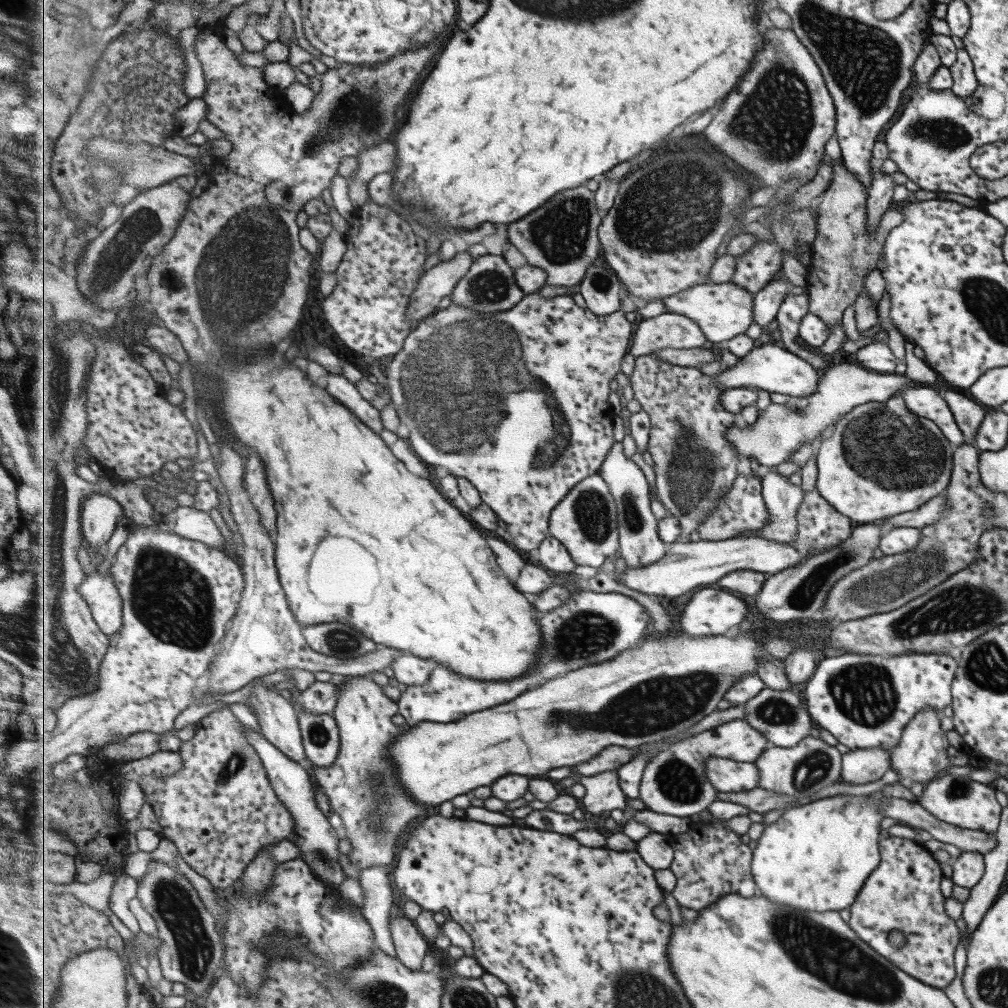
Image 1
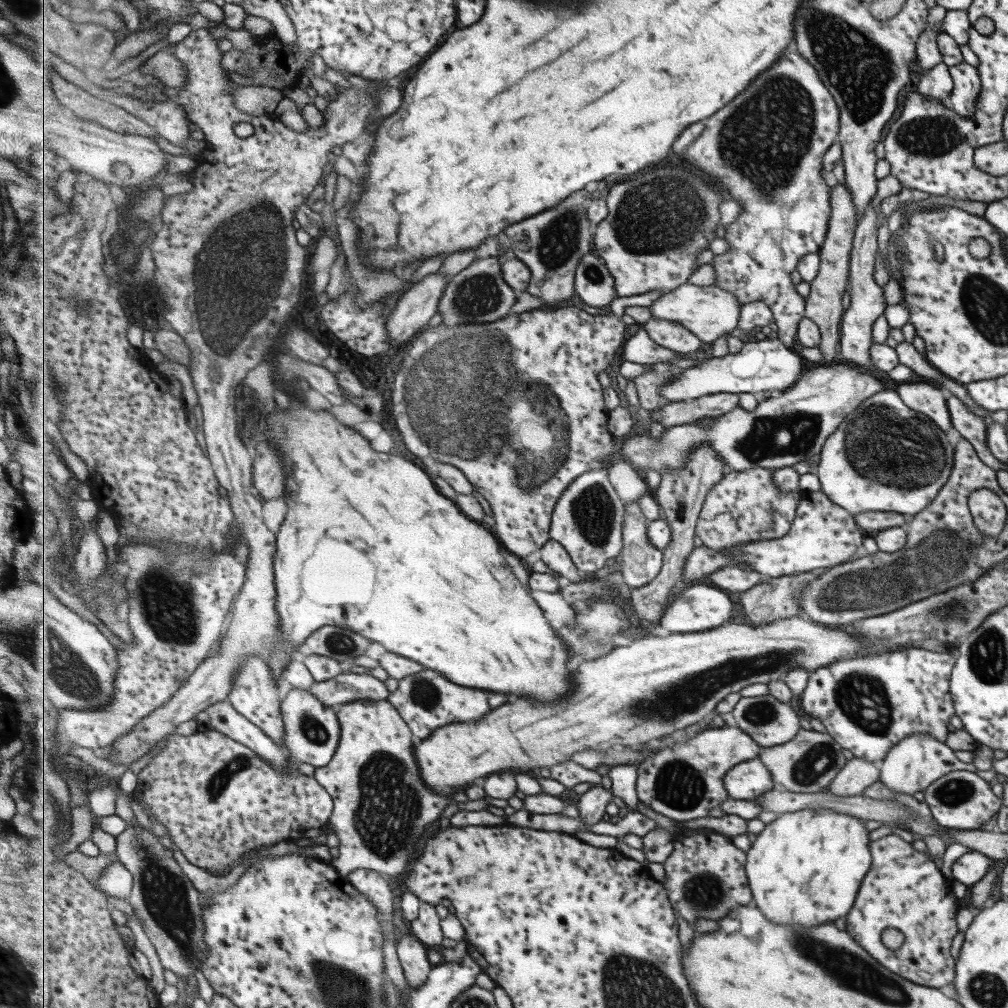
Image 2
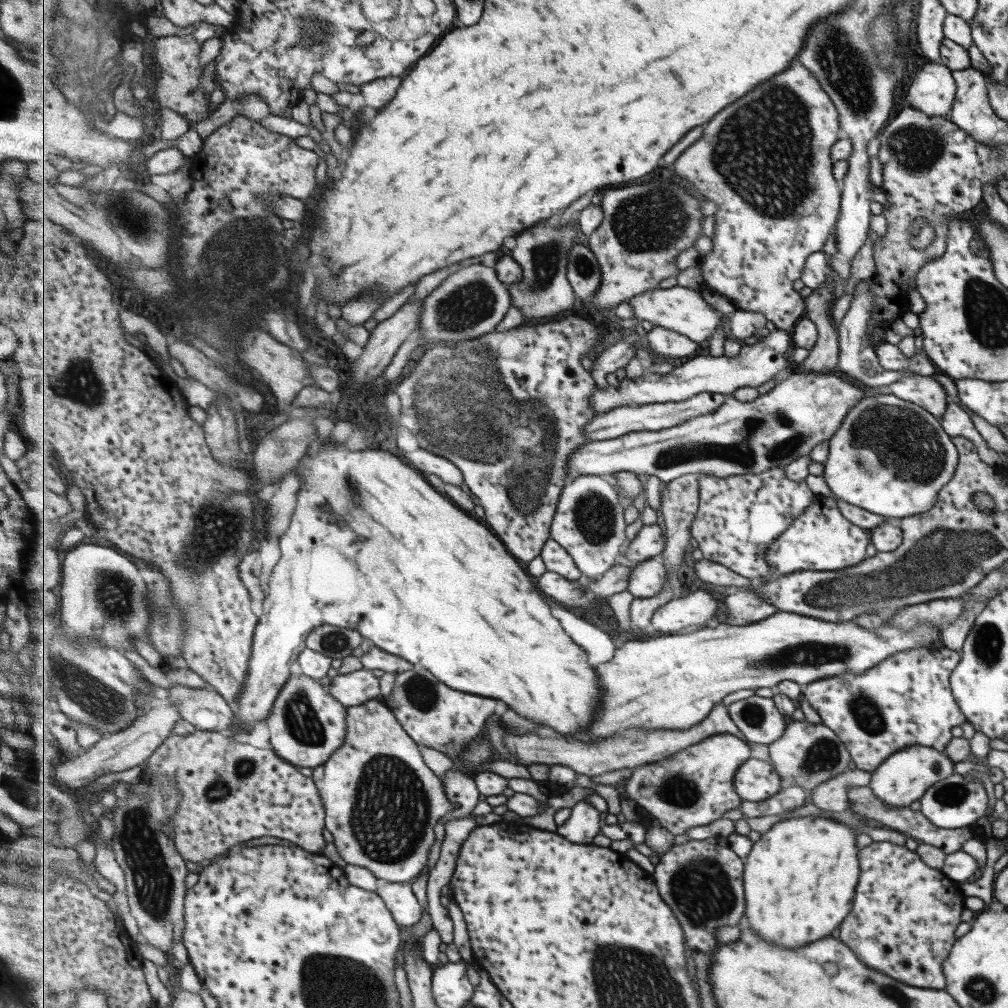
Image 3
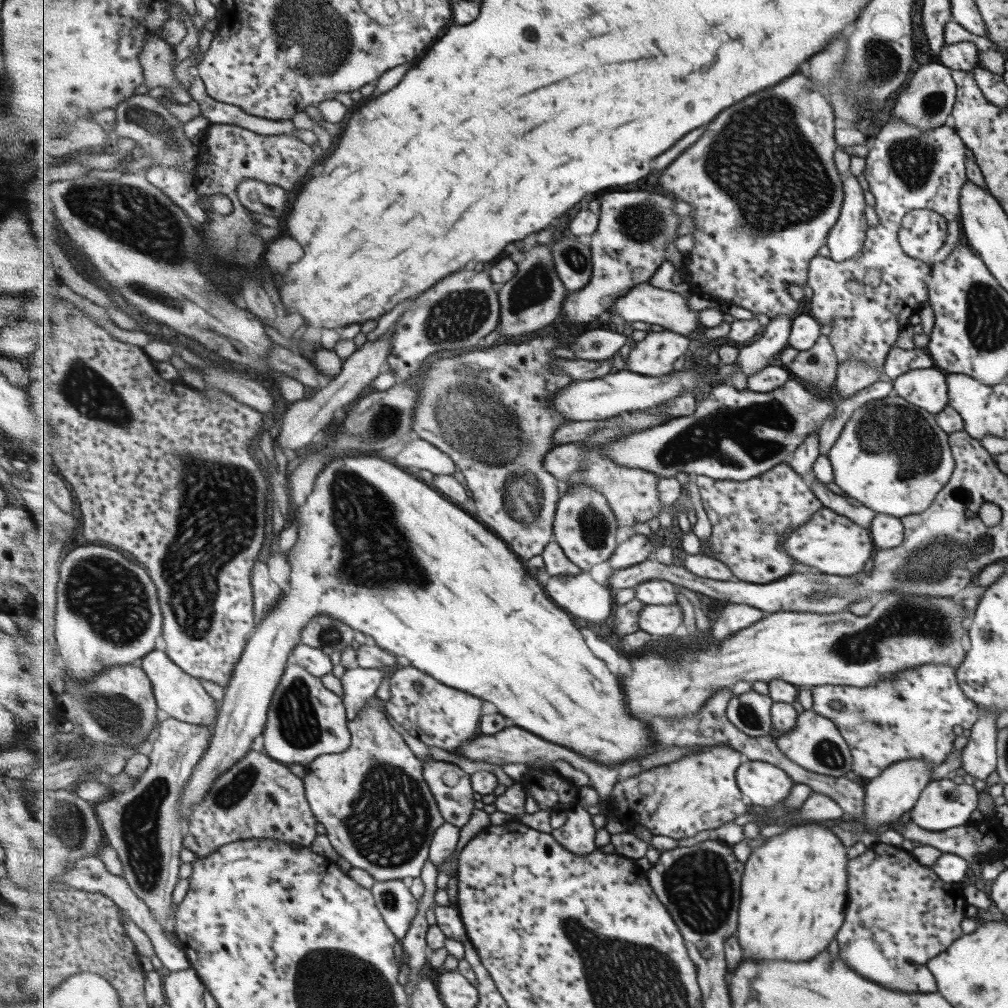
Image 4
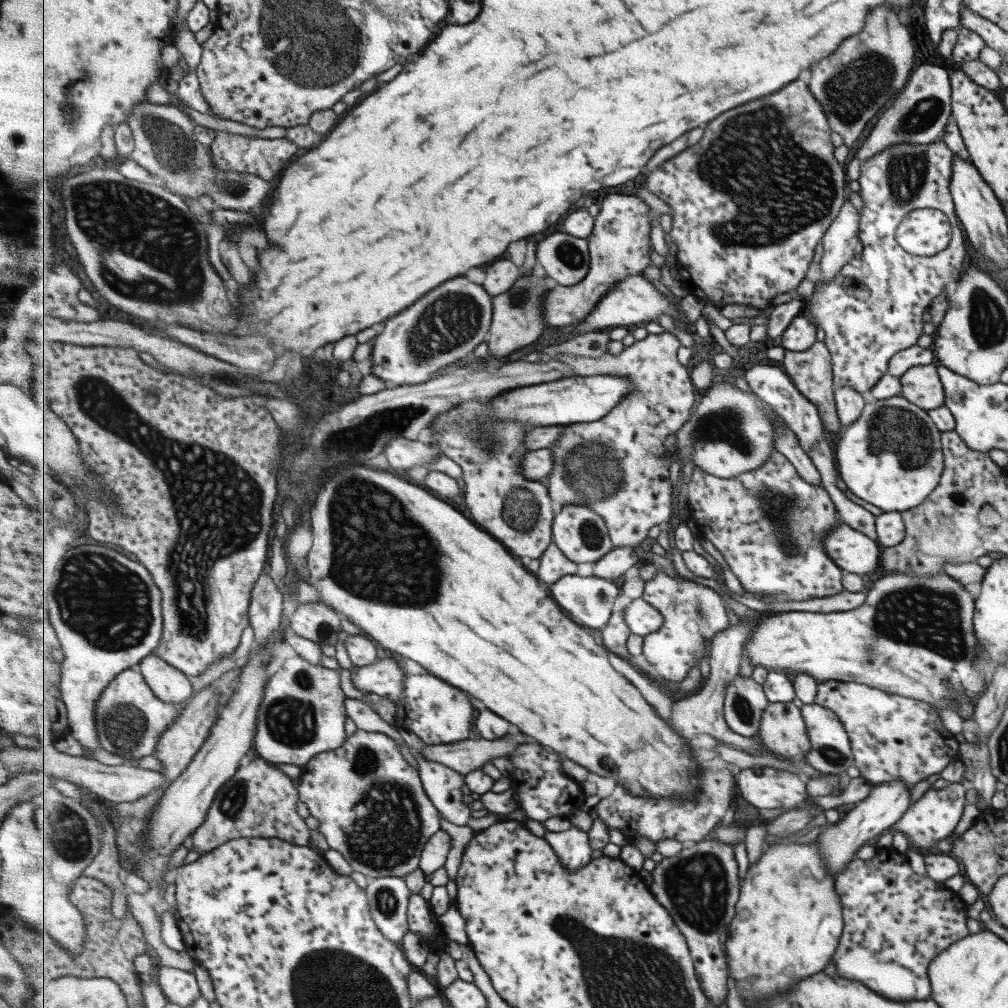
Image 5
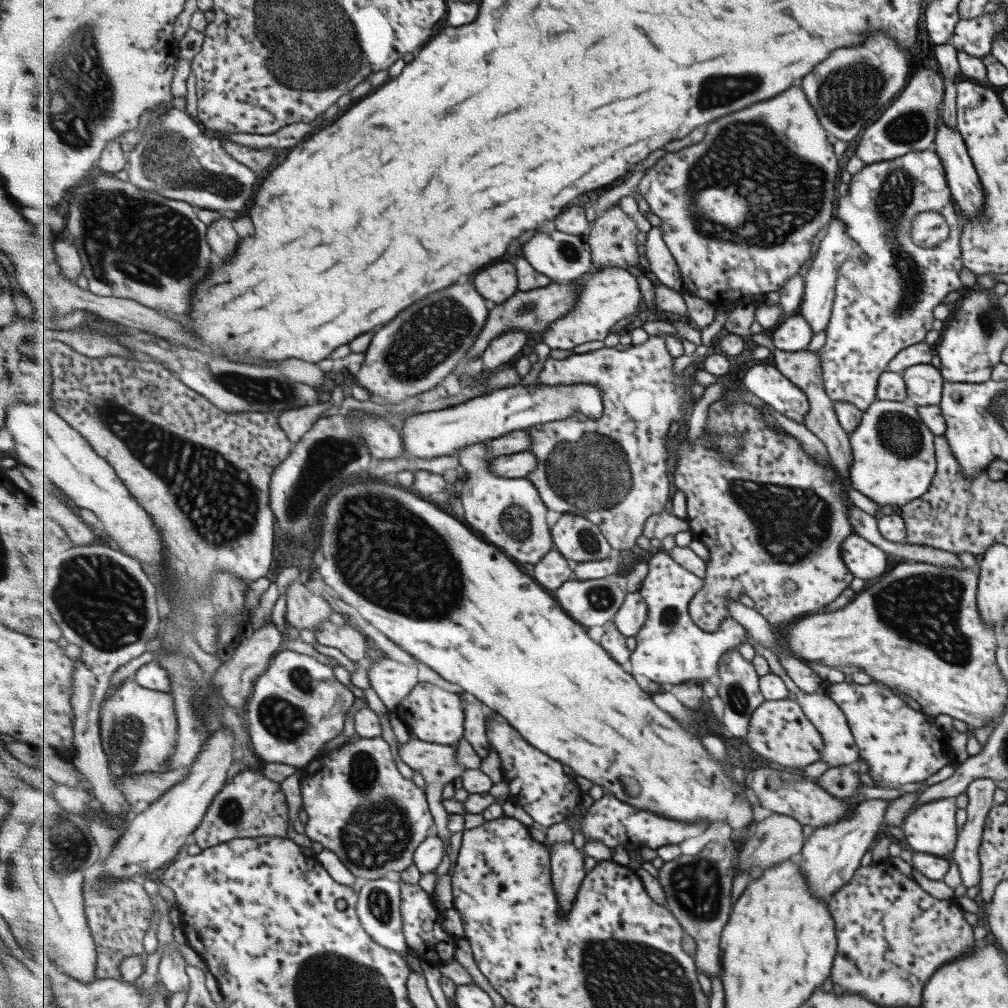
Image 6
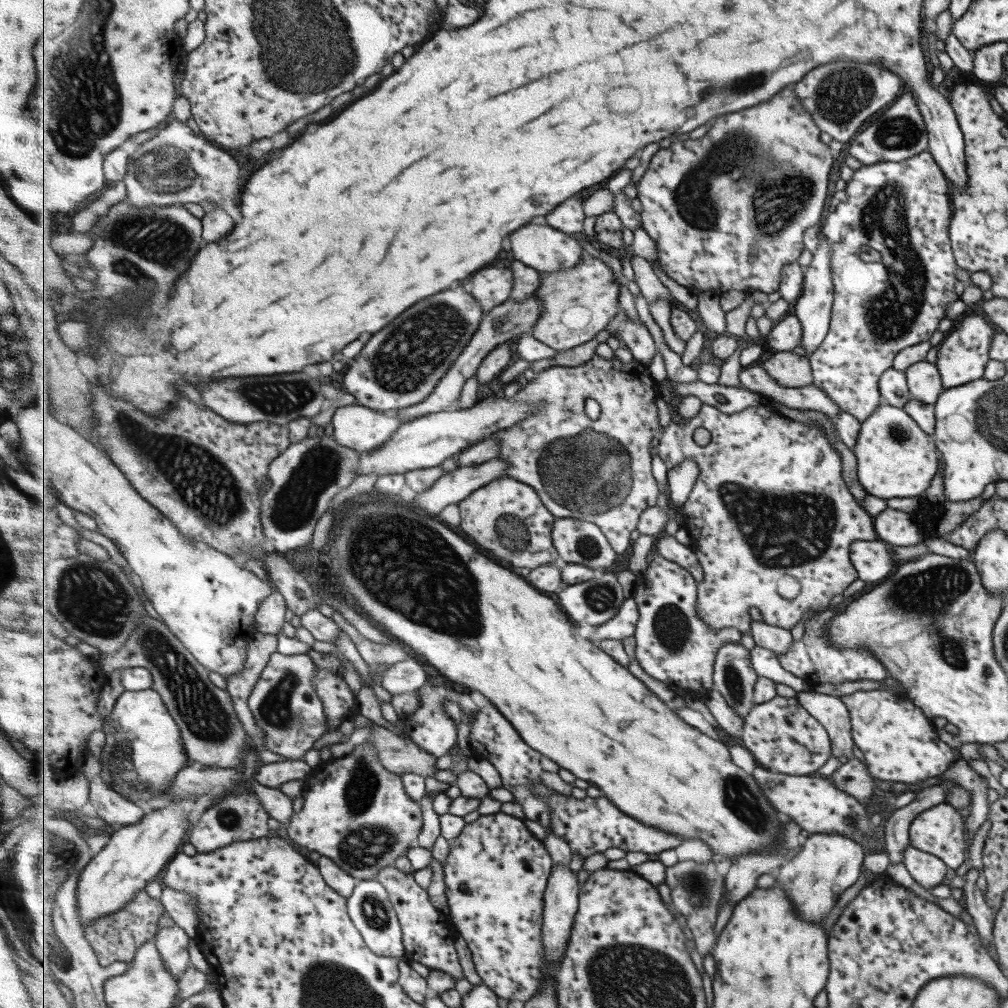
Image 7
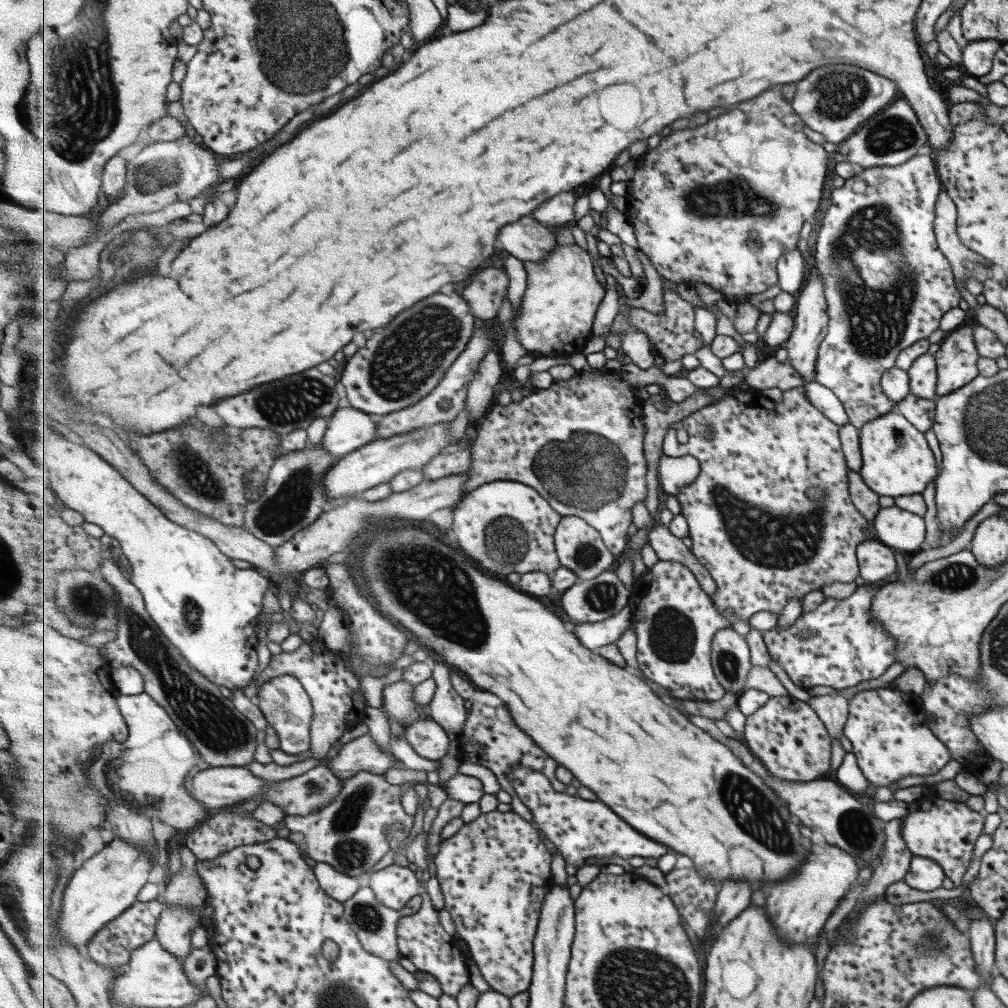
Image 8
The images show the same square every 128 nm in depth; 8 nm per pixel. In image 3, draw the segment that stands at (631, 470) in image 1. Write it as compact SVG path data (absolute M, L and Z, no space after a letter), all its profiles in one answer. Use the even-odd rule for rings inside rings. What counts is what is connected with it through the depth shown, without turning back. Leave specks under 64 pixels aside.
M660 557L632 566L628 590L634 598L654 598L666 590L667 568Z

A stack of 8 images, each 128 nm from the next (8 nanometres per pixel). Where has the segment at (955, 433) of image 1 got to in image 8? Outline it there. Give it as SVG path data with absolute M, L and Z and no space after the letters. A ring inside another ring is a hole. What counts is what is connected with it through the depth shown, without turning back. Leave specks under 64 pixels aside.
M925 352L918 356L908 366L906 373L911 394L919 398L934 400L937 374L933 355Z

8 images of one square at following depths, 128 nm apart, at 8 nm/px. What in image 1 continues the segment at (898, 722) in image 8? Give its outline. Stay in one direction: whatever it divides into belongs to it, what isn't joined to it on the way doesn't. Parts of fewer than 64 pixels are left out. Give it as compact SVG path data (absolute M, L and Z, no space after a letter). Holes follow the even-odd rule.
M842 654L833 658L819 658L813 674L799 691L805 698L805 708L813 722L826 730L839 744L849 750L857 748L893 748L900 739L905 724L921 710L931 706L941 710L951 702L951 681L956 669L956 659L944 654L901 654L871 656L865 654Z

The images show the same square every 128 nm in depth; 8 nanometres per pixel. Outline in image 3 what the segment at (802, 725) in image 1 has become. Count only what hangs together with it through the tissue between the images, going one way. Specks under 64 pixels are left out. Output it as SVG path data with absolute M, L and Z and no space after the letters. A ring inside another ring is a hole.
M754 694L746 699L735 701L729 706L731 718L743 731L745 737L757 744L770 745L785 735L791 720L781 714L774 698Z

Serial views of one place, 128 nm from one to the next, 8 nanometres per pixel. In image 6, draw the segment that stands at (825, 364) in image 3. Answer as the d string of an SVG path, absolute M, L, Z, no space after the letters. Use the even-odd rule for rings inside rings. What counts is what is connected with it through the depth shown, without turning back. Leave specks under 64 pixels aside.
M751 333L751 340L757 345L766 347L772 352L774 357L774 365L777 370L780 370L791 382L794 382L808 400L808 412L803 417L803 426L807 427L807 430L811 434L815 434L823 444L825 444L825 450L829 454L829 460L831 460L831 466L840 475L845 482L849 480L849 466L851 466L851 447L849 447L848 434L840 427L840 423L835 420L835 414L833 414L833 408L831 408L831 402L829 402L829 396L825 394L824 390L824 375L821 374L821 358L817 358L817 350L800 350L797 352L785 352L785 350L779 350L777 346L772 342L771 336L760 333Z

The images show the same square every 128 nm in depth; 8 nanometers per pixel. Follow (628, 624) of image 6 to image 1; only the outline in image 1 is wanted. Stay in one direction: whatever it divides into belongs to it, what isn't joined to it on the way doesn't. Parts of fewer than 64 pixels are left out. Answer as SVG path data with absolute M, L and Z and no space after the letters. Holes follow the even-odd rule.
M699 588L689 599L679 619L685 635L708 637L728 634L745 620L747 604L723 589Z

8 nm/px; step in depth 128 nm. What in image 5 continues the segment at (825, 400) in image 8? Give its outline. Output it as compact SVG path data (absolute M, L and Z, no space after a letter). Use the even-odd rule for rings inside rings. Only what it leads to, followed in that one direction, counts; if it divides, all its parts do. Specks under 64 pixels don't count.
M759 363L749 368L744 376L754 394L761 396L765 402L769 402L787 420L788 428L798 438L803 453L807 454L807 451L817 443L817 439L825 436L821 428L820 411L801 394L793 379L781 366Z

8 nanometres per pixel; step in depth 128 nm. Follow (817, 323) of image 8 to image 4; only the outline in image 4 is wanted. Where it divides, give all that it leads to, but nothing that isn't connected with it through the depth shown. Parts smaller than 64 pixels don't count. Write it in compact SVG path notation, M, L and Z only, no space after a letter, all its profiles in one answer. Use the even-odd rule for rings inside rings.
M847 173L845 177L844 204L841 205L840 217L837 218L836 225L832 226L828 241L825 242L829 258L833 262L855 257L862 249L868 227L863 216L863 192L854 176Z

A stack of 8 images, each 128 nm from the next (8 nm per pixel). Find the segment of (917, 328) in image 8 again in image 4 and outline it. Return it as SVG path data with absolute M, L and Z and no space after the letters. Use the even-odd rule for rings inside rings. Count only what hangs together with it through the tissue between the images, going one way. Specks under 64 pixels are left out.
M900 119L889 120L883 125L878 134L870 140L871 146L865 157L863 176L867 181L868 192L873 195L875 203L873 210L877 215L877 224L868 226L865 231L865 240L860 250L861 256L853 257L843 262L833 262L829 257L817 255L809 262L808 278L806 285L812 290L812 295L807 298L806 314L811 316L817 324L831 326L827 338L837 352L837 360L865 360L867 366L882 372L883 360L891 346L895 345L897 334L909 324L909 318L917 315L919 306L927 302L927 280L931 272L931 264L943 262L953 248L959 246L963 240L959 218L959 188L967 182L965 177L965 155L970 151L963 146L954 128L946 125L929 128L921 132L917 126L904 124ZM929 209L945 219L947 223L947 236L941 248L937 250L931 262L923 262L909 258L897 240L897 231L901 219L909 210Z

